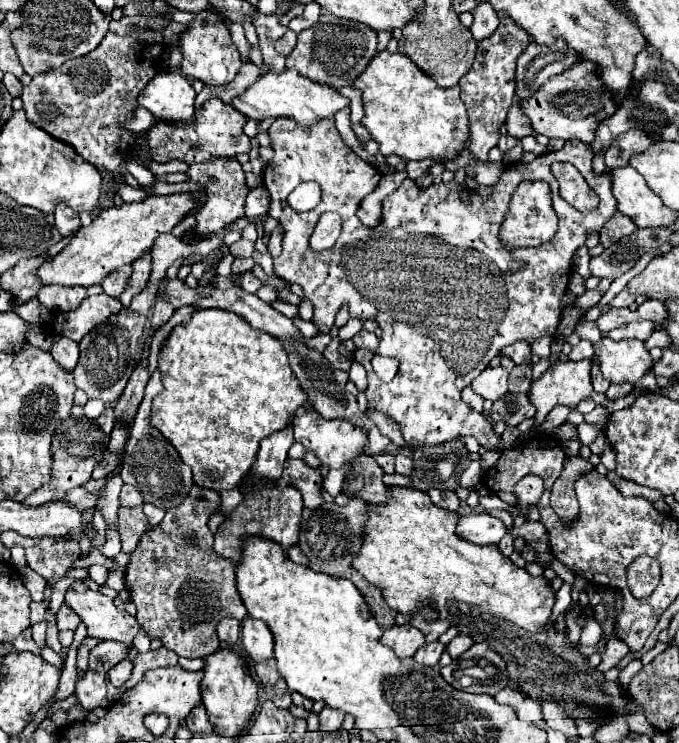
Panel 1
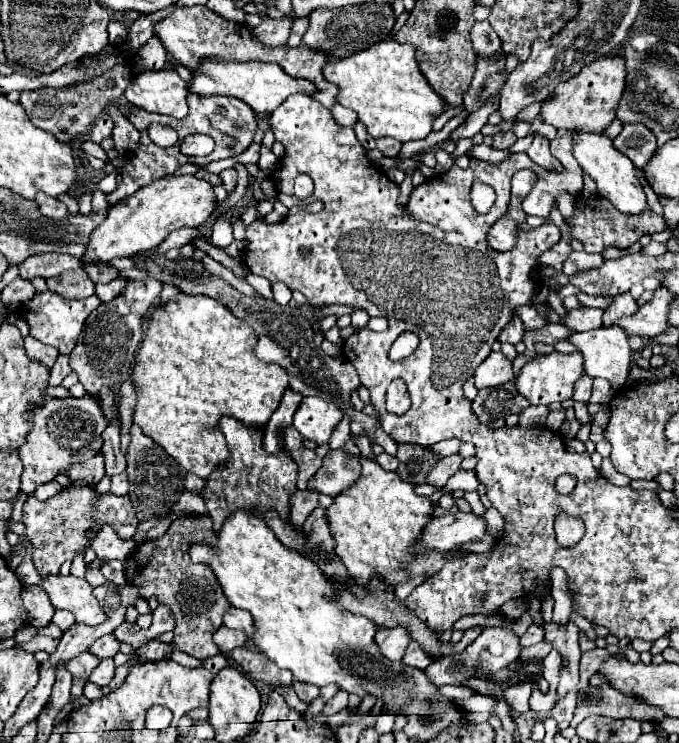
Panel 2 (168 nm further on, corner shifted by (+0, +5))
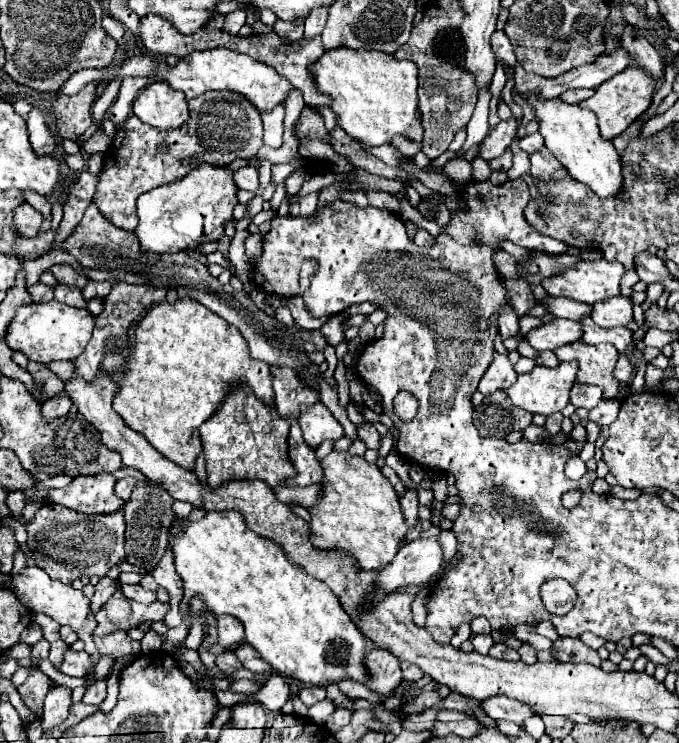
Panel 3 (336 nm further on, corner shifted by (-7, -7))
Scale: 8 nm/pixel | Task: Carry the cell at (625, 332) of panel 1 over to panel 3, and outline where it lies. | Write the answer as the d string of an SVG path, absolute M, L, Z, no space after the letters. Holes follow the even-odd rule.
M616 296L602 304L594 304L592 320L602 328L626 326L634 318L634 302L628 296Z

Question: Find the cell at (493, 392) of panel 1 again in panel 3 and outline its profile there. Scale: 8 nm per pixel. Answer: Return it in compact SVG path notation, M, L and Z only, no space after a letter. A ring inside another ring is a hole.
M496 354L494 356L494 362L490 364L488 372L482 376L480 384L478 384L478 390L484 394L484 396L490 396L494 394L496 390L506 390L510 388L514 382L516 382L518 374L514 370L514 366L510 364L508 356L502 356L502 354Z

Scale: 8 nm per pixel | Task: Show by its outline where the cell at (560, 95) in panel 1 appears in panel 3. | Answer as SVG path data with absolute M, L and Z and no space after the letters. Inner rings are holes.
M630 66L624 72L612 76L612 80L606 80L604 84L600 84L594 90L594 96L588 100L582 100L580 106L588 108L596 114L600 136L604 140L612 140L618 134L622 134L642 112L648 110L652 96L654 96L654 88L656 88L656 80L652 80L652 76L644 74L644 70L640 70L636 66Z

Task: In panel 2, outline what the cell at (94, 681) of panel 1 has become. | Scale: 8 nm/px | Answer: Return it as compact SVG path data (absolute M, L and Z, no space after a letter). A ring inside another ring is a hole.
M81 652L81 656L75 656L73 660L69 660L65 666L67 670L75 676L75 678L83 678L87 680L91 676L91 672L97 668L99 664L99 658L89 654L89 652Z

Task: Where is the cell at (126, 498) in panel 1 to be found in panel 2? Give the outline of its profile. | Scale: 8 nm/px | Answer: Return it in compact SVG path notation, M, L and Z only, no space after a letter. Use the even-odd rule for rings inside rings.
M125 472L111 478L111 492L117 496L125 496L129 492L129 480L127 480Z

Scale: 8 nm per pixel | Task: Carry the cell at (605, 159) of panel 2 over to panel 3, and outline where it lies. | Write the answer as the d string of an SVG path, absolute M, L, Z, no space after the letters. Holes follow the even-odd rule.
M536 92L528 94L526 100L536 110L536 120L540 122L538 132L544 136L546 148L564 164L564 168L574 180L592 188L600 198L612 198L622 194L624 178L622 178L620 156L614 144L600 136L596 116L590 110L584 110L578 104L564 104L558 98L540 100Z

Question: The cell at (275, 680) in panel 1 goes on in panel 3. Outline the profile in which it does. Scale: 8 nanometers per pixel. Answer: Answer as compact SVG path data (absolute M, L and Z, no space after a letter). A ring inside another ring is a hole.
M224 652L224 654L220 654L220 656L216 656L216 664L218 664L218 668L224 672L224 674L234 674L234 670L238 670L238 668L242 668L242 664L238 662L238 658L234 656L234 652Z

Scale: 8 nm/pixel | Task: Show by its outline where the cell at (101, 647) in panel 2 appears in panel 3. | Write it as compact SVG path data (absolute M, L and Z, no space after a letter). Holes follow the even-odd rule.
M114 632L104 638L94 638L100 656L136 656L140 652L140 642L134 642L126 632Z

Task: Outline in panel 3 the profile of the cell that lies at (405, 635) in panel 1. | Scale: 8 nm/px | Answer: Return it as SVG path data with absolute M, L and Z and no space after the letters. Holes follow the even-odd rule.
M372 648L366 656L366 664L372 676L372 682L366 682L366 686L382 696L390 696L392 690L402 682L400 660L392 652L386 652L384 648Z

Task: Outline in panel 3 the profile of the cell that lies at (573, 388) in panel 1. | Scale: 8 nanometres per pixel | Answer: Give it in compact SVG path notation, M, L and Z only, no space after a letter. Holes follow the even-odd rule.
M562 362L556 368L548 368L542 364L536 364L532 372L528 374L520 374L516 384L508 390L504 390L512 404L516 408L528 410L532 414L542 414L542 416L550 416L554 412L562 412L568 404L570 404L570 390L576 384L576 372L578 372L578 364L576 362Z

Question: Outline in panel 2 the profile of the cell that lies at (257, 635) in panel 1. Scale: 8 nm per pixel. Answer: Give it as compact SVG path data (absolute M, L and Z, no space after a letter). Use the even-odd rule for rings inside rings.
M233 606L225 612L225 616L223 616L223 626L225 626L225 628L239 628L239 630L243 630L249 638L251 638L253 632L255 632L251 614L245 612L245 610L241 610L241 608L233 608Z

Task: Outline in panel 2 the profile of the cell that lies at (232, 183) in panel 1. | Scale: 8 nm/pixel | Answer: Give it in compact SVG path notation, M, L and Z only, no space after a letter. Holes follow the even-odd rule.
M227 168L227 170L223 170L219 176L221 176L221 180L223 180L223 186L225 186L227 192L231 194L231 192L235 190L235 186L237 186L237 170L235 170L235 168Z

